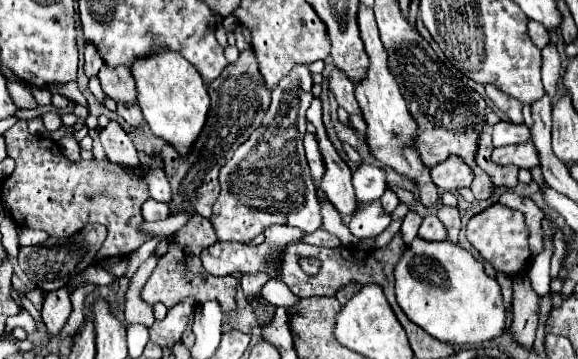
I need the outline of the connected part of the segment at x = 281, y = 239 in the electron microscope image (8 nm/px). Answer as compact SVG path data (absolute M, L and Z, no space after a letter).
M270 226L264 230L266 234L266 242L260 246L244 246L240 242L216 242L208 248L202 250L200 258L202 264L206 268L208 274L214 276L228 276L228 274L256 274L256 272L268 272L272 278L278 276L278 266L280 266L280 252L292 244L292 242L300 242L302 238L302 230L298 228L290 228L290 226Z

